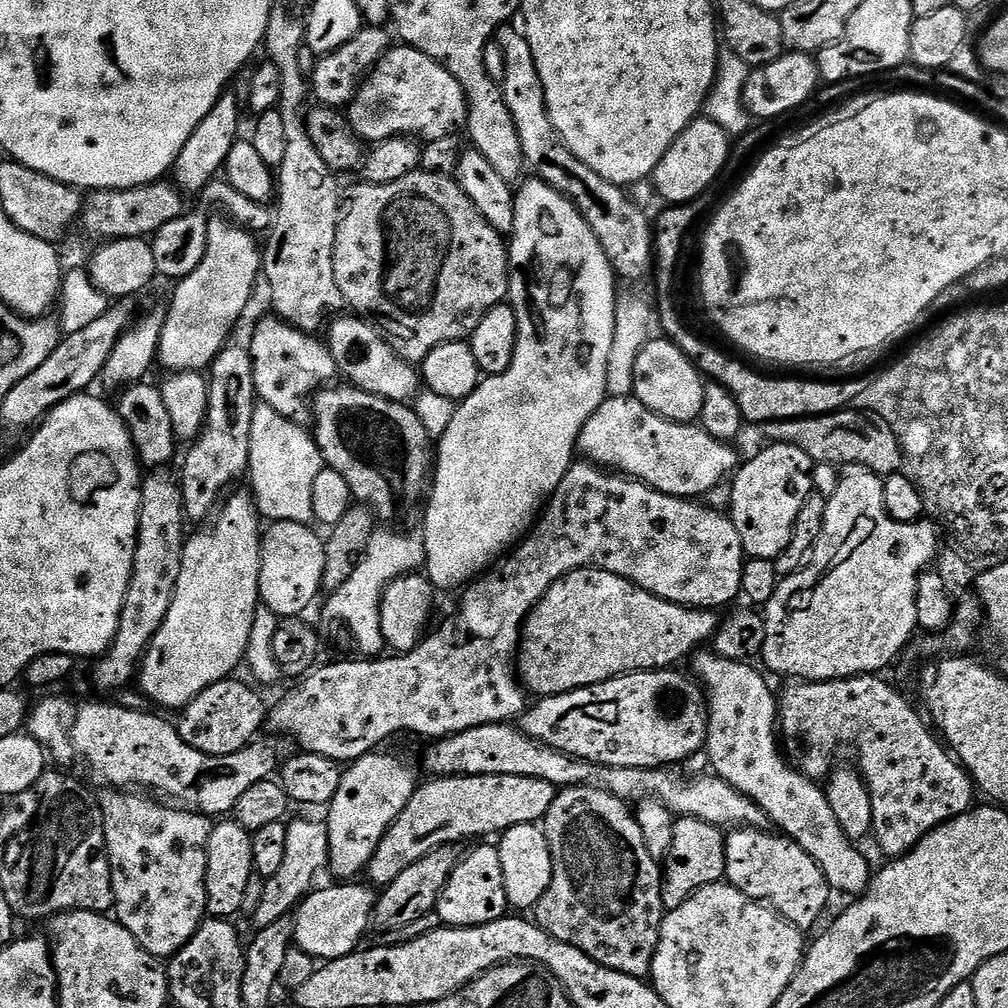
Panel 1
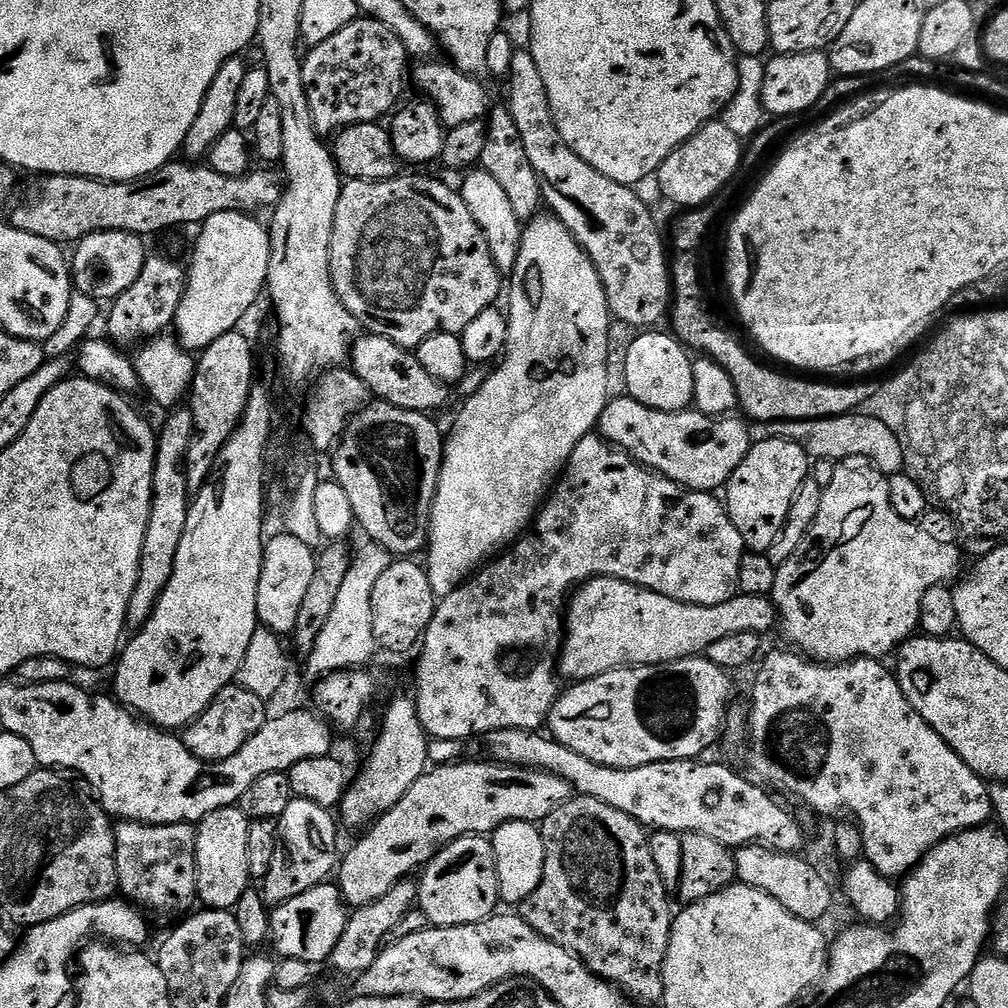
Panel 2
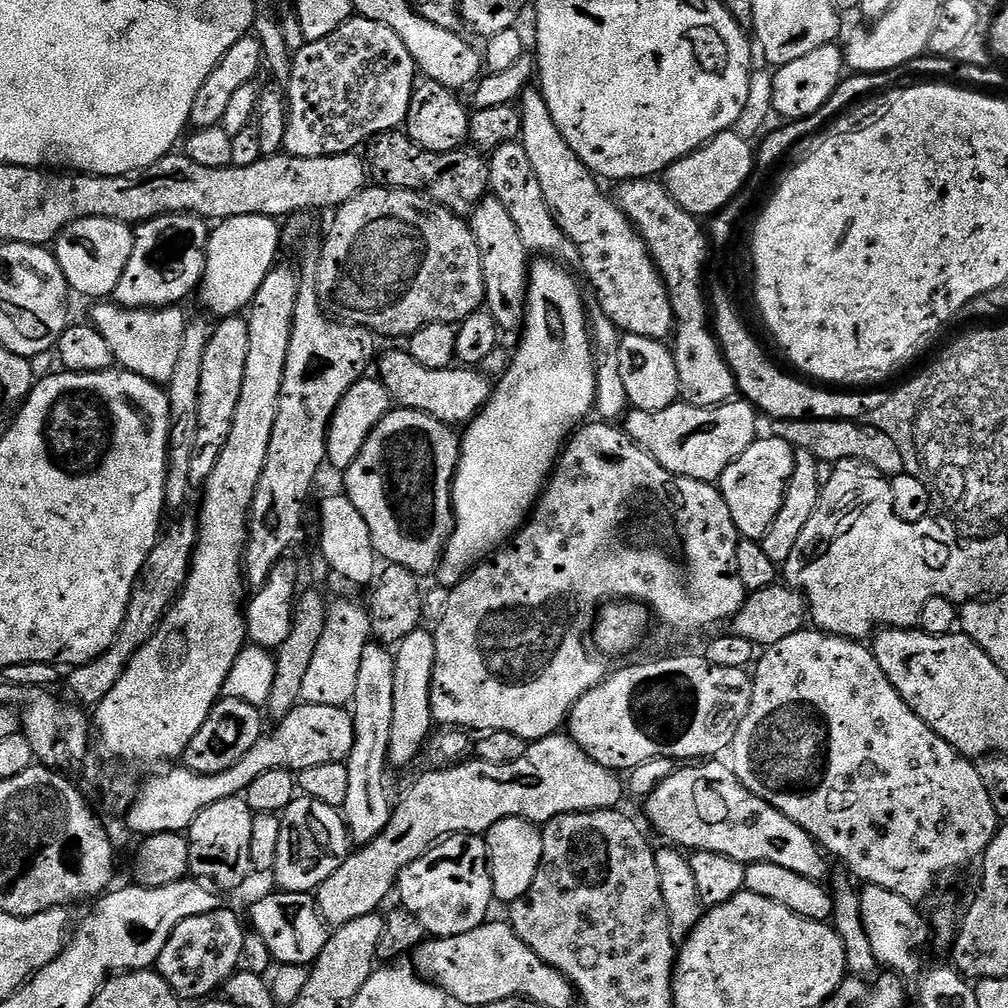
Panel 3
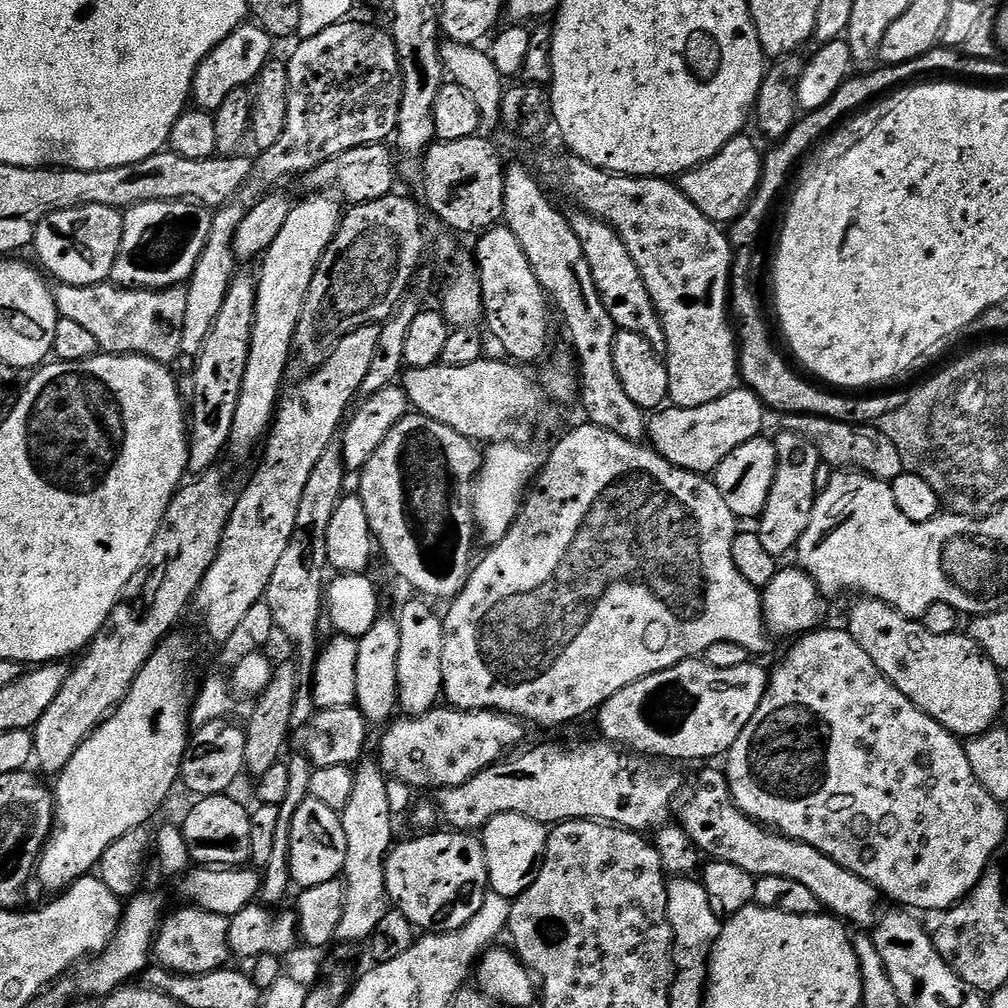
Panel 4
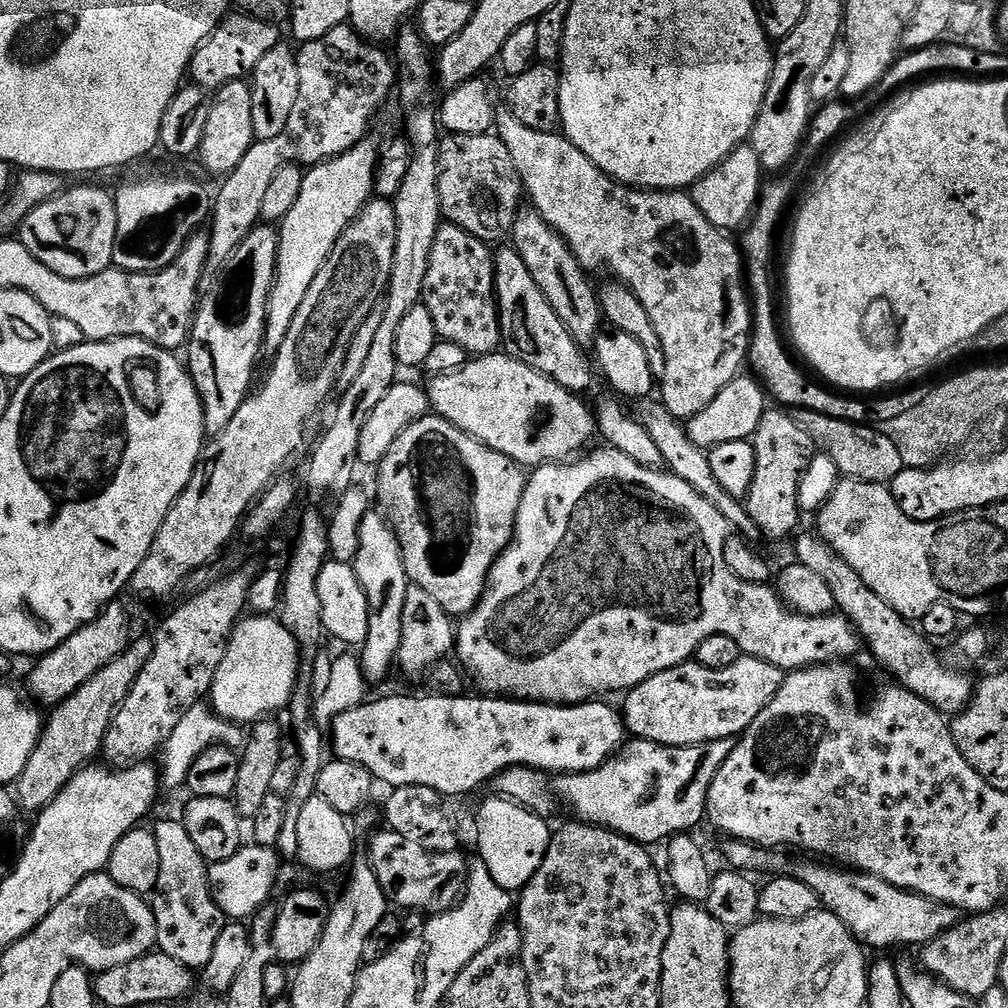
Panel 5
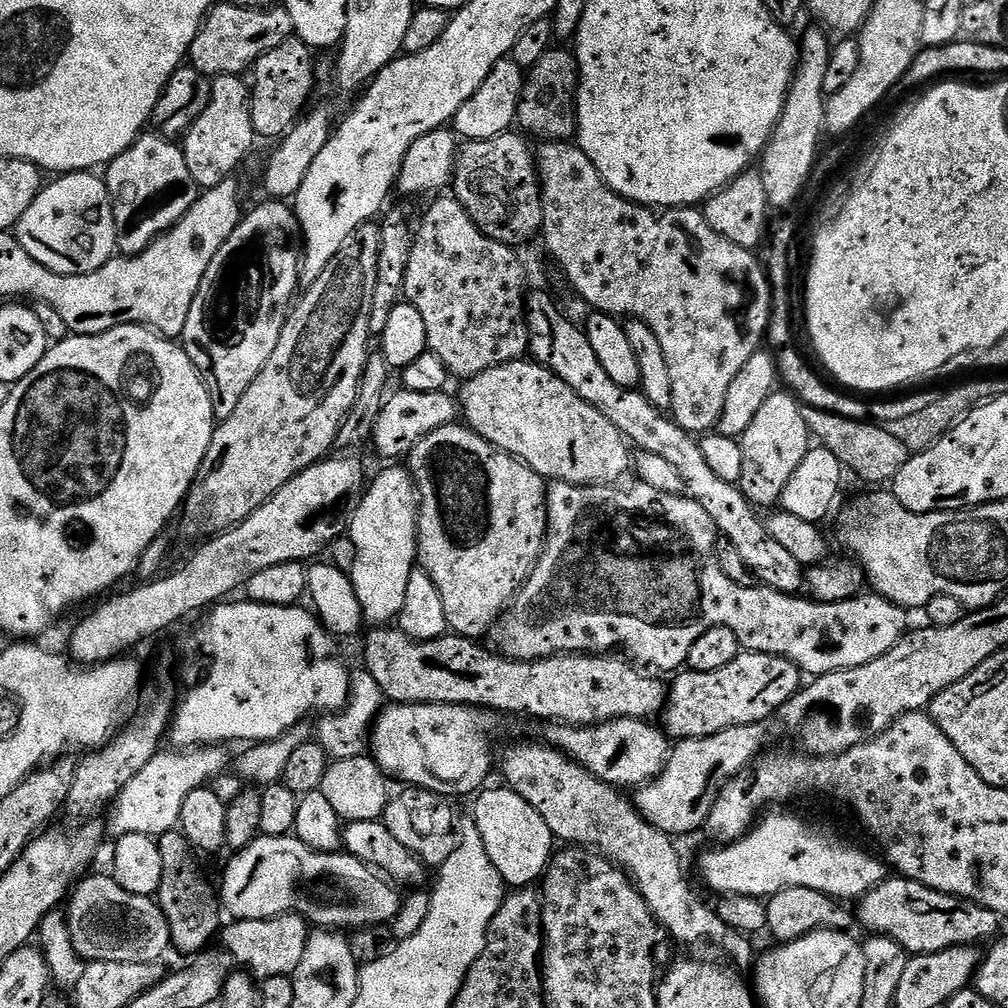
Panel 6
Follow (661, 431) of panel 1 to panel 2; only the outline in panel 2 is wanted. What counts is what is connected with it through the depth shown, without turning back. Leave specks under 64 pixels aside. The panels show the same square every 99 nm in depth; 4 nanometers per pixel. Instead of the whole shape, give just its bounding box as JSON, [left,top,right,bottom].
[598,394,754,493]

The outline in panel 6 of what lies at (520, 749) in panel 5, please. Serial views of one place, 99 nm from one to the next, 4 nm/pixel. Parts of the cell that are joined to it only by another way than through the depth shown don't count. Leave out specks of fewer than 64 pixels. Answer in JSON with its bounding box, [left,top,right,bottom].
[370,703,670,798]

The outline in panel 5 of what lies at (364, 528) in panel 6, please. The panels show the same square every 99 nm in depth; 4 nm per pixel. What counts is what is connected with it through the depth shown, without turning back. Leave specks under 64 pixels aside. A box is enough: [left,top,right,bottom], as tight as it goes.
[354,510,410,685]

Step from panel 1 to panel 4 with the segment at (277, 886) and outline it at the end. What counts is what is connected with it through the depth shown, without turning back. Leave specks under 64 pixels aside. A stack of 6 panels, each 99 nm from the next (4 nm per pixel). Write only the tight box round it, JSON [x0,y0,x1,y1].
[290,798,346,889]

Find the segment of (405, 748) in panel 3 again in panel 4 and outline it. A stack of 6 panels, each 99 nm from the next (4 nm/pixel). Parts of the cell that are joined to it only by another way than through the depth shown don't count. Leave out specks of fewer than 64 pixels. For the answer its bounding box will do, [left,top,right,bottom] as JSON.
[398,598,444,718]

